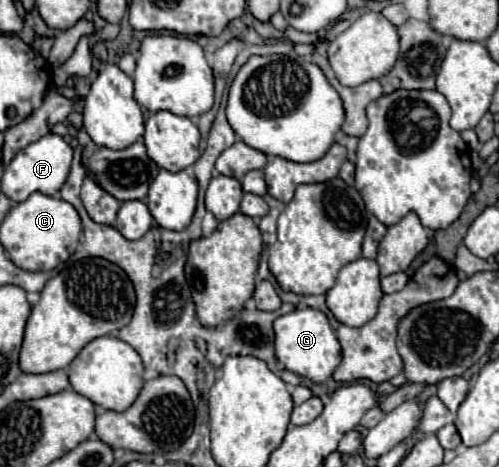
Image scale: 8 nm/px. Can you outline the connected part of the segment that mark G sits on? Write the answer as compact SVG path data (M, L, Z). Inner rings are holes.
M296 309L274 321L274 351L276 359L292 373L316 383L324 383L340 363L340 343L328 323L328 317L318 309Z

